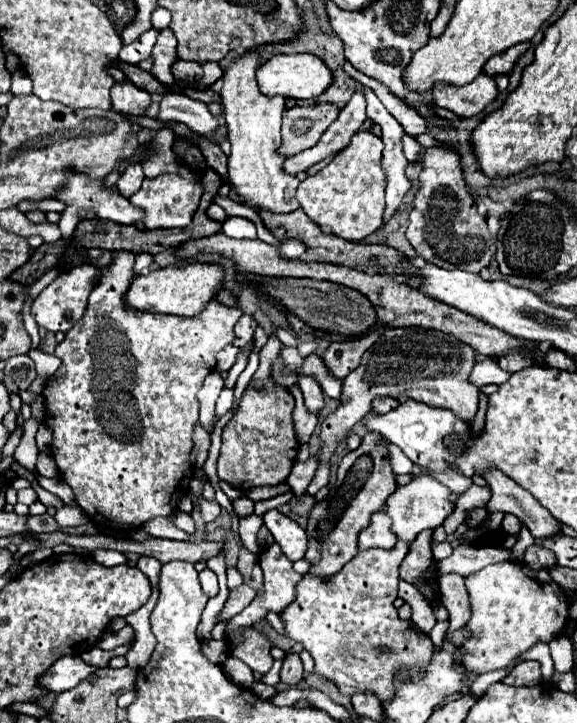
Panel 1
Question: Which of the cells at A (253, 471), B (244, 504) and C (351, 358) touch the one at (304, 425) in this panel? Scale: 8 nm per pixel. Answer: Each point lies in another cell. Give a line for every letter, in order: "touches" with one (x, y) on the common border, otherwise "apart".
A: touches (292, 418)
B: apart
C: apart

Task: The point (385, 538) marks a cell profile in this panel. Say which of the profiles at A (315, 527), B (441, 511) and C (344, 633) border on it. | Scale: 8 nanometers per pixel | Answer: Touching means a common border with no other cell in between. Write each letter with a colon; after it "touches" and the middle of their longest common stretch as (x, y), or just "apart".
A: touches (367, 527)
B: touches (390, 524)
C: touches (379, 547)

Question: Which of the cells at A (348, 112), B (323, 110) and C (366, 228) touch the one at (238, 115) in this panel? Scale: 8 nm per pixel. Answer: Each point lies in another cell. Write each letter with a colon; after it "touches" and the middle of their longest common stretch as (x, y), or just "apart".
A: touches (285, 170)
B: touches (281, 136)
C: touches (295, 196)

